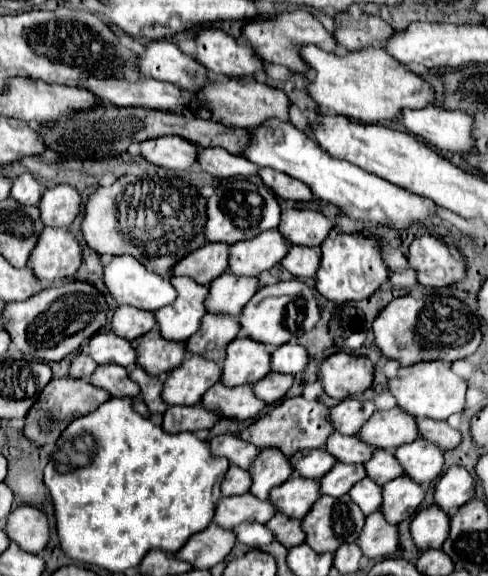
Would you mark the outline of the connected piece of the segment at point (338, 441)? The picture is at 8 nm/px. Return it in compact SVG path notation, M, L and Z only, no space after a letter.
M337 432L329 436L325 450L333 454L339 462L361 462L361 464L365 464L375 452L375 448L365 444L359 436L343 436Z

